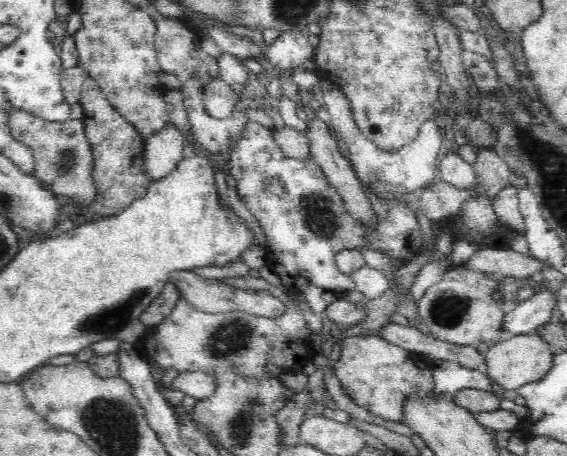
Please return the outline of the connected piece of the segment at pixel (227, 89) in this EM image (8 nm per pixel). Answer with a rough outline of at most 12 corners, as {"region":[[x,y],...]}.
{"region":[[220,78],[202,88],[206,112],[228,118],[238,93]]}

